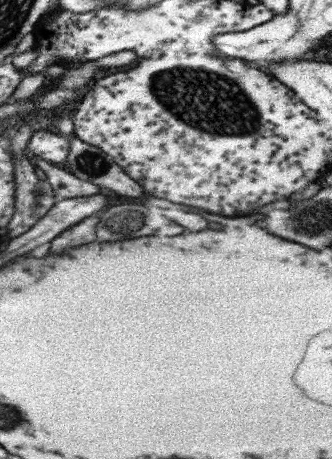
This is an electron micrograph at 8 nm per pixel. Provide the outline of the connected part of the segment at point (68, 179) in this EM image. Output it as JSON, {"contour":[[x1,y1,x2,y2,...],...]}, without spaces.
{"contour":[[43,158,35,159,36,166,46,174,46,180,53,187,57,197,61,199,93,196,99,194,101,186,93,182,85,182,69,172,66,167,55,166]]}

